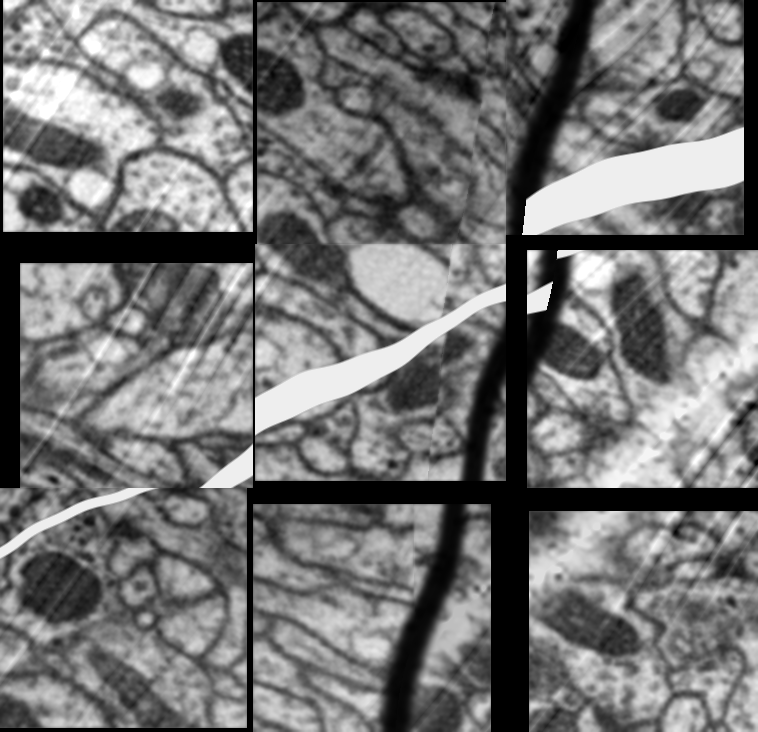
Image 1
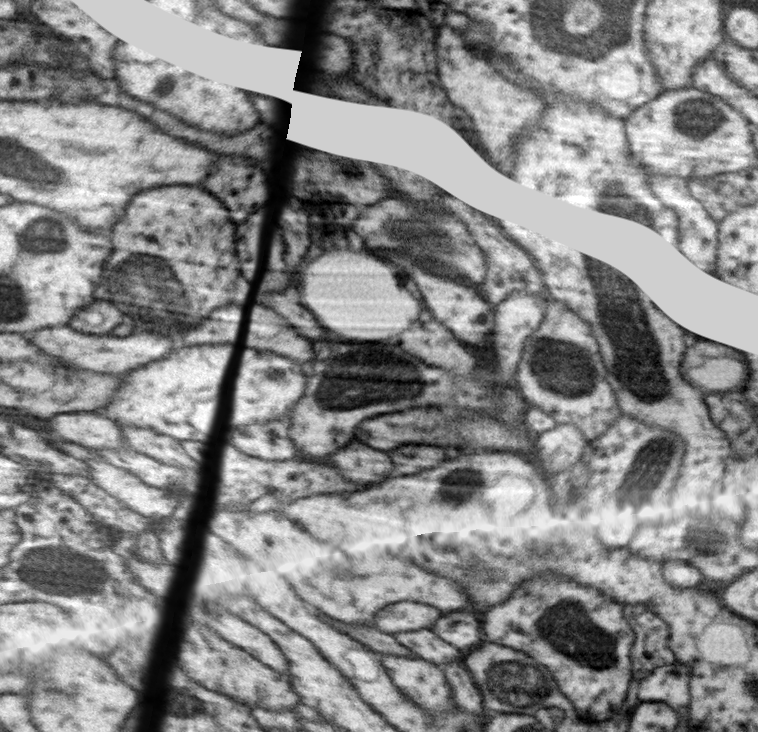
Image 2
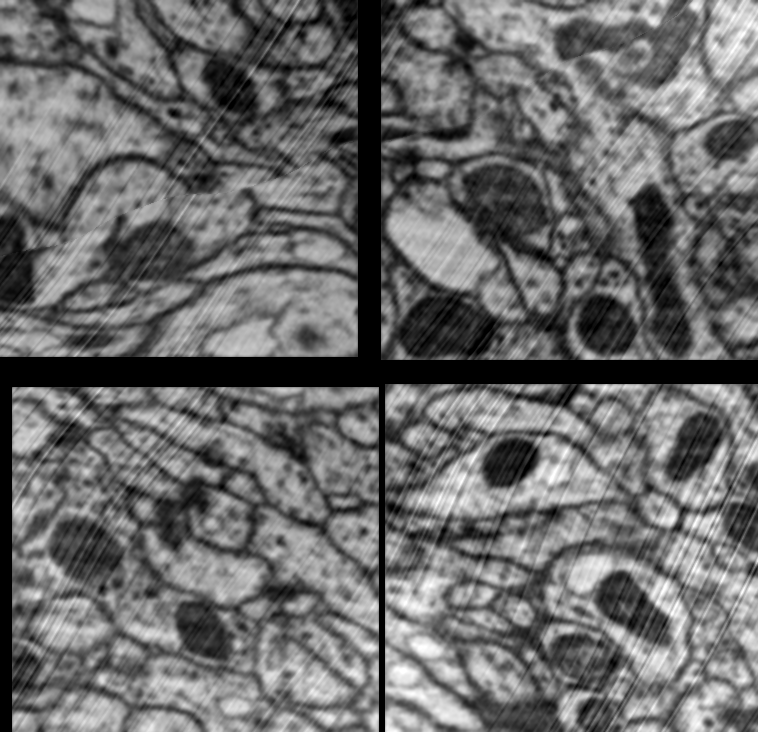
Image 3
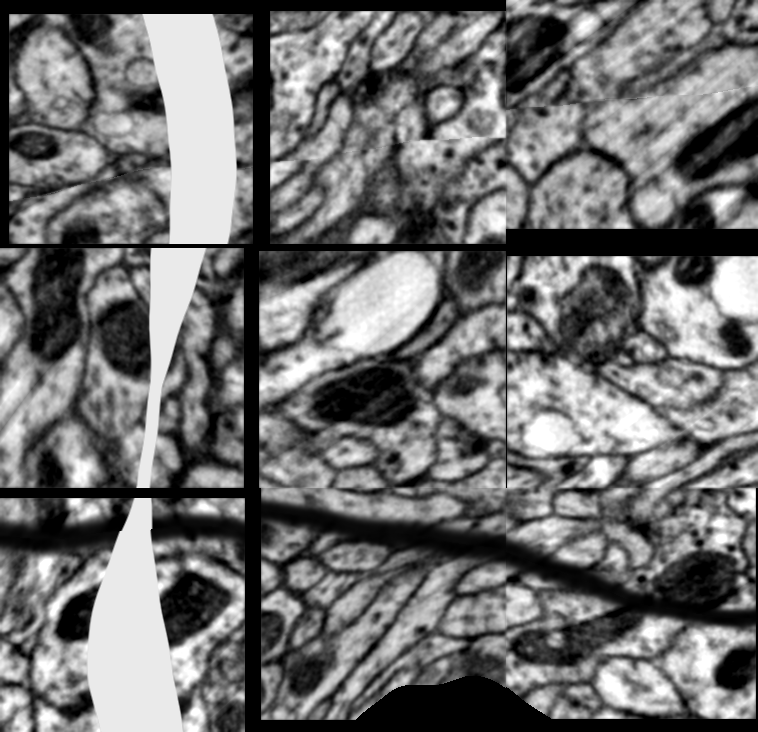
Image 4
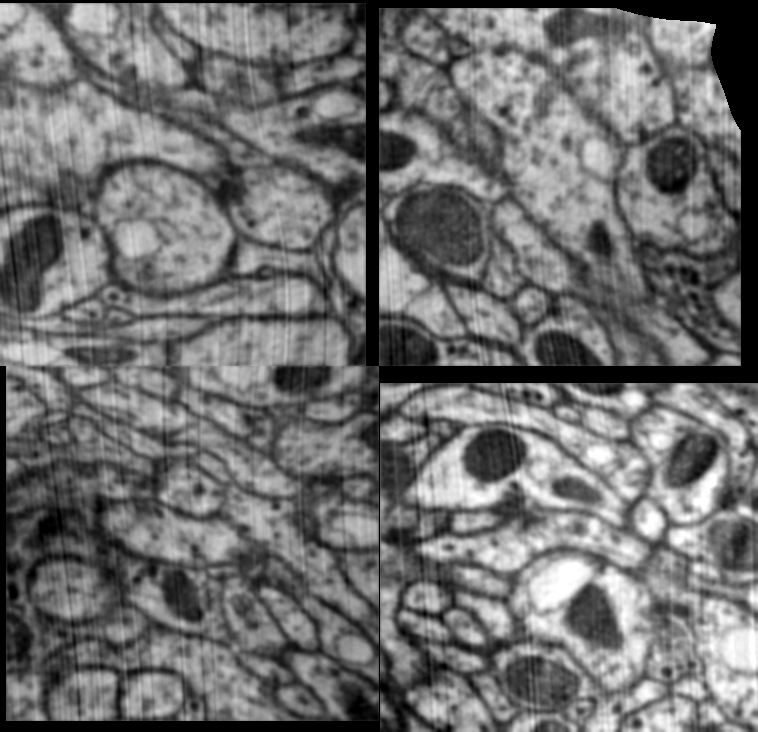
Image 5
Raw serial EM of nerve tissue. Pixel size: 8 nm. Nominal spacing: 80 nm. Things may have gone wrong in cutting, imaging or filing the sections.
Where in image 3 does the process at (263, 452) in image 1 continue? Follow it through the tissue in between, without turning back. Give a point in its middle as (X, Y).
(338, 467)

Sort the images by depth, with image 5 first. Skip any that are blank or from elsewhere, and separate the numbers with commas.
5, 3, 2, 4, 1

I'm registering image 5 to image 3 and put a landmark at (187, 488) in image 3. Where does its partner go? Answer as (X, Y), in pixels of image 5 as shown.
(153, 466)

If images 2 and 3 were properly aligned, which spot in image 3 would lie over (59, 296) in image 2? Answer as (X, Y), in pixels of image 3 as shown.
(58, 282)

